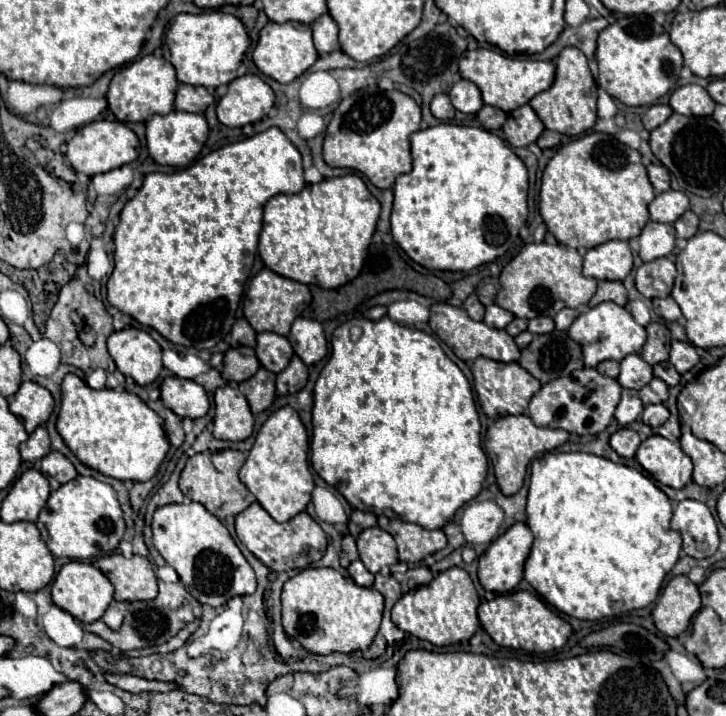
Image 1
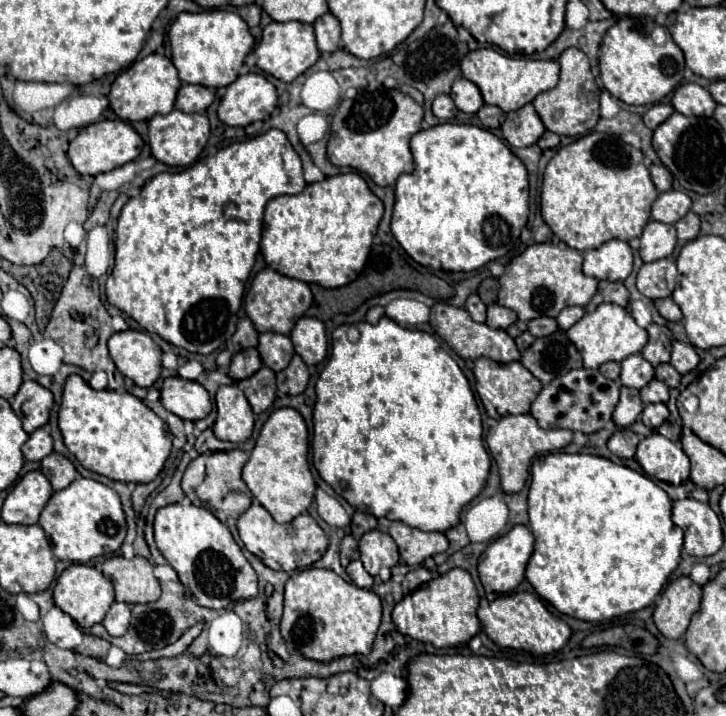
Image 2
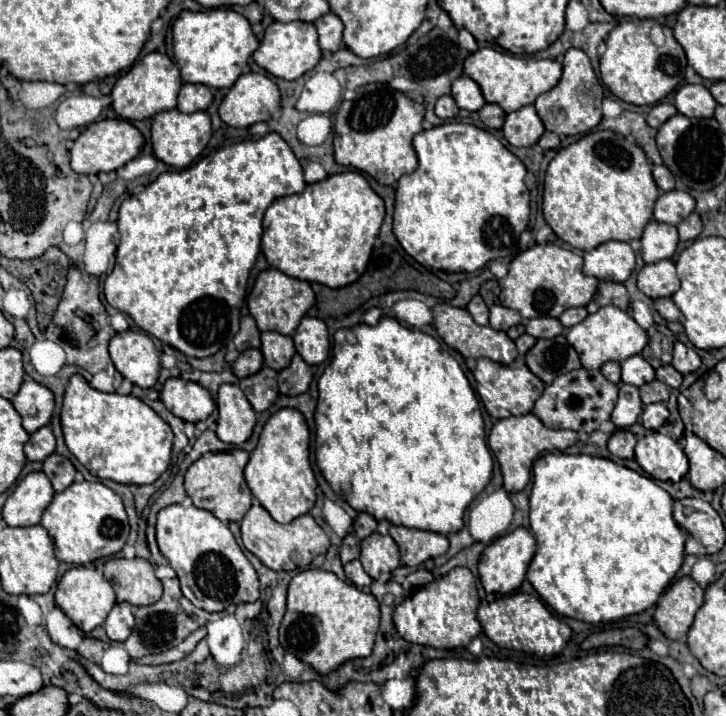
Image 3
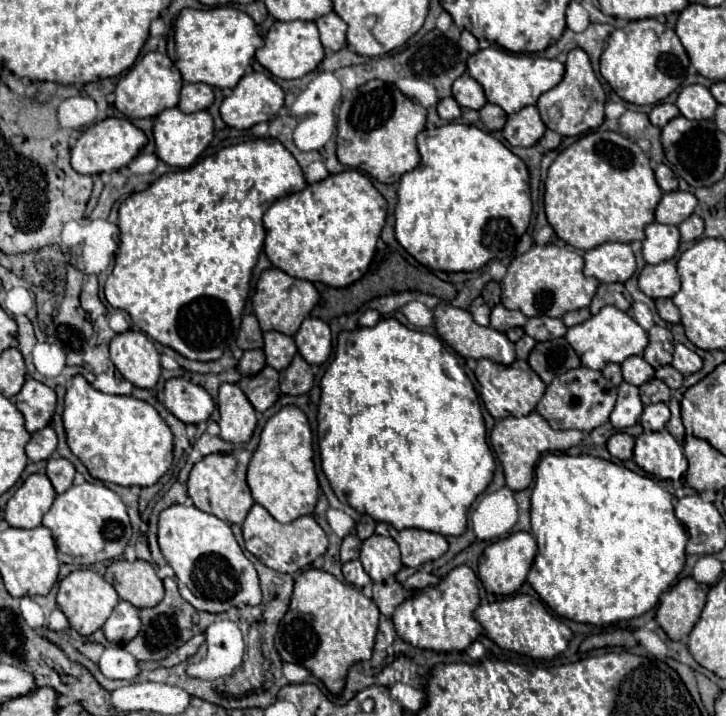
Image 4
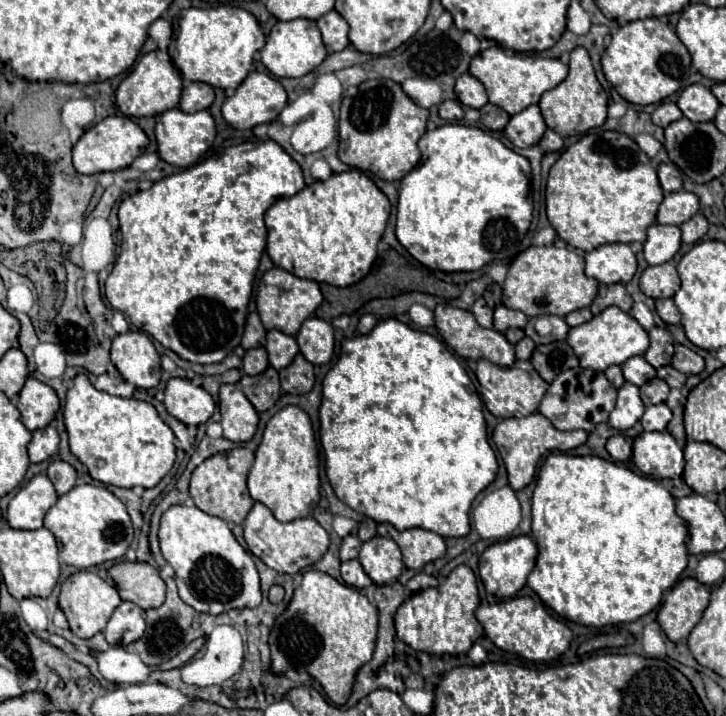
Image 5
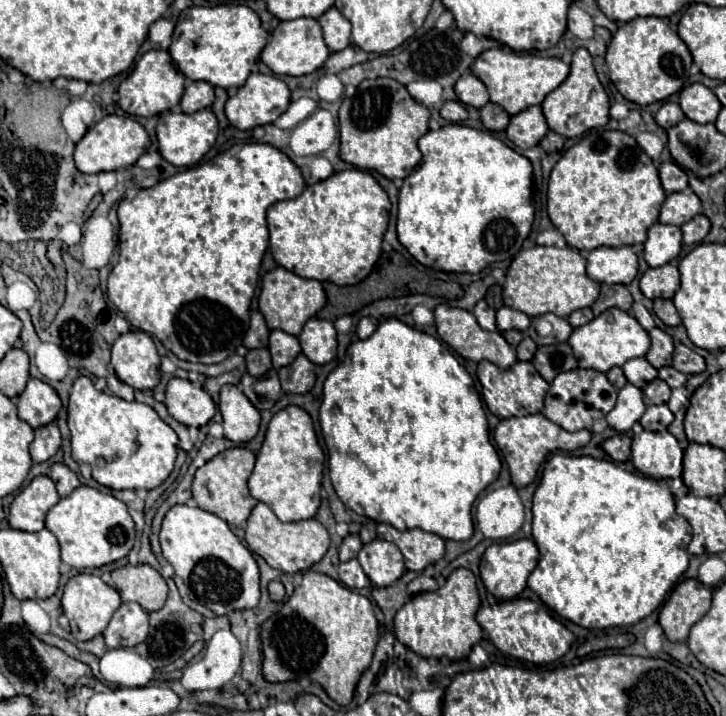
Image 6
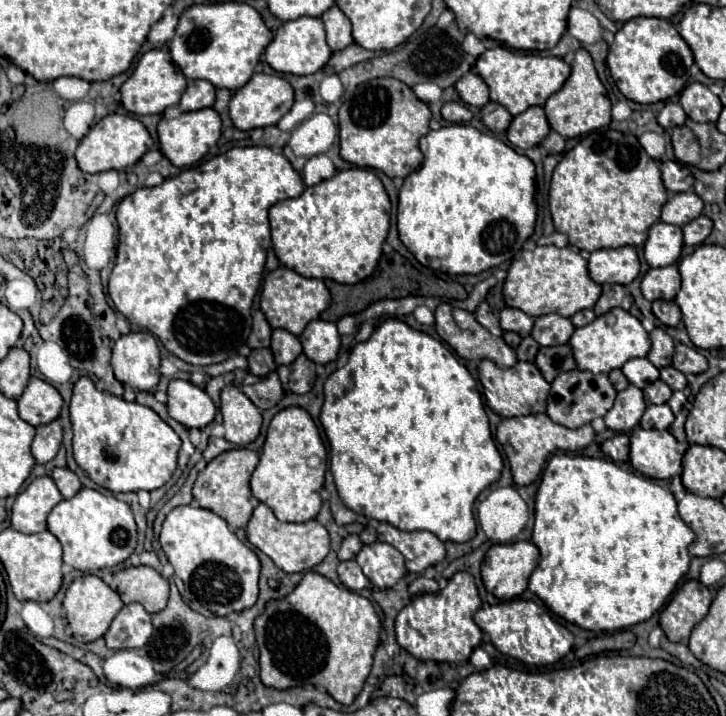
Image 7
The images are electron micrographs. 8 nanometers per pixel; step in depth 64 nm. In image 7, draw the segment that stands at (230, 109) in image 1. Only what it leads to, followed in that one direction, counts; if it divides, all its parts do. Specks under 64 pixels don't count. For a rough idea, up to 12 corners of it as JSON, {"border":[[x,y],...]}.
{"border":[[254,74],[230,100],[236,128],[276,124],[294,90],[270,74]]}

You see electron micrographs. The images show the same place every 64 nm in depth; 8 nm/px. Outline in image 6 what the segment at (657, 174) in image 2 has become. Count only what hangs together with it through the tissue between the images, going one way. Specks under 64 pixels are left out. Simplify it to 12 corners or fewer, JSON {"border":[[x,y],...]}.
{"border":[[662,162],[666,194],[688,188],[688,176],[676,162]]}

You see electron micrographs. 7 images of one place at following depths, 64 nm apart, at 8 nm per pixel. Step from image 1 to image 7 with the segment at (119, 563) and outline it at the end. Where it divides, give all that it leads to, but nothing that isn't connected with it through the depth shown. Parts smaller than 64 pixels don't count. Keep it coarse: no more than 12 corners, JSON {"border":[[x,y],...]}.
{"border":[[150,566],[114,574],[124,604],[138,602],[160,612],[168,602],[168,580]]}

